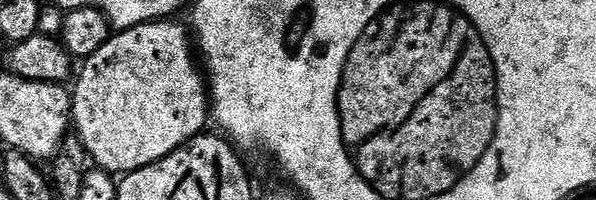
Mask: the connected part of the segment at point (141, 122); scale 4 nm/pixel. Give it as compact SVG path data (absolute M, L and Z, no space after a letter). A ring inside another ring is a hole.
M177 20L144 22L114 33L107 44L95 52L95 56L84 59L82 66L85 67L82 70L80 67L75 78L77 87L71 90L71 122L83 140L90 159L100 169L114 176L124 176L132 170L163 160L206 129L205 121L208 123L211 118L211 95L190 31L186 27L185 30Z

